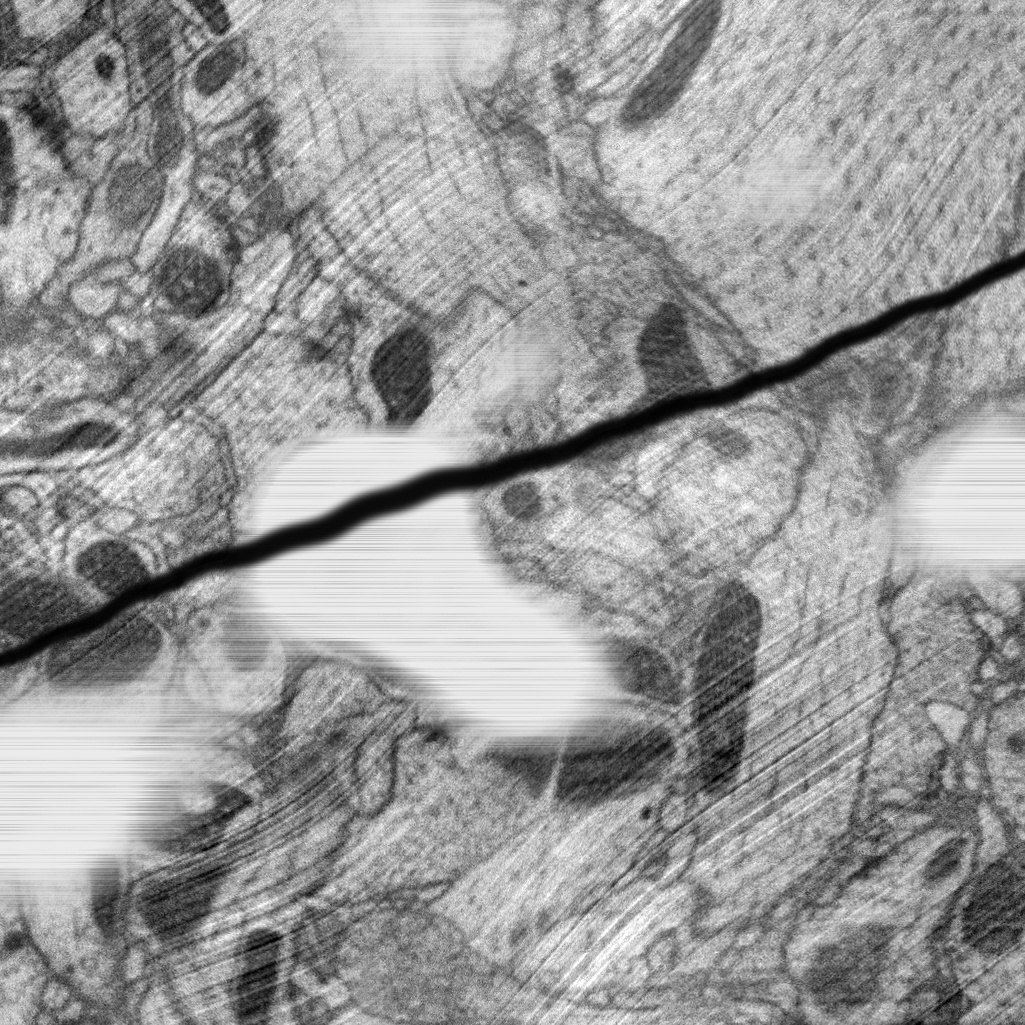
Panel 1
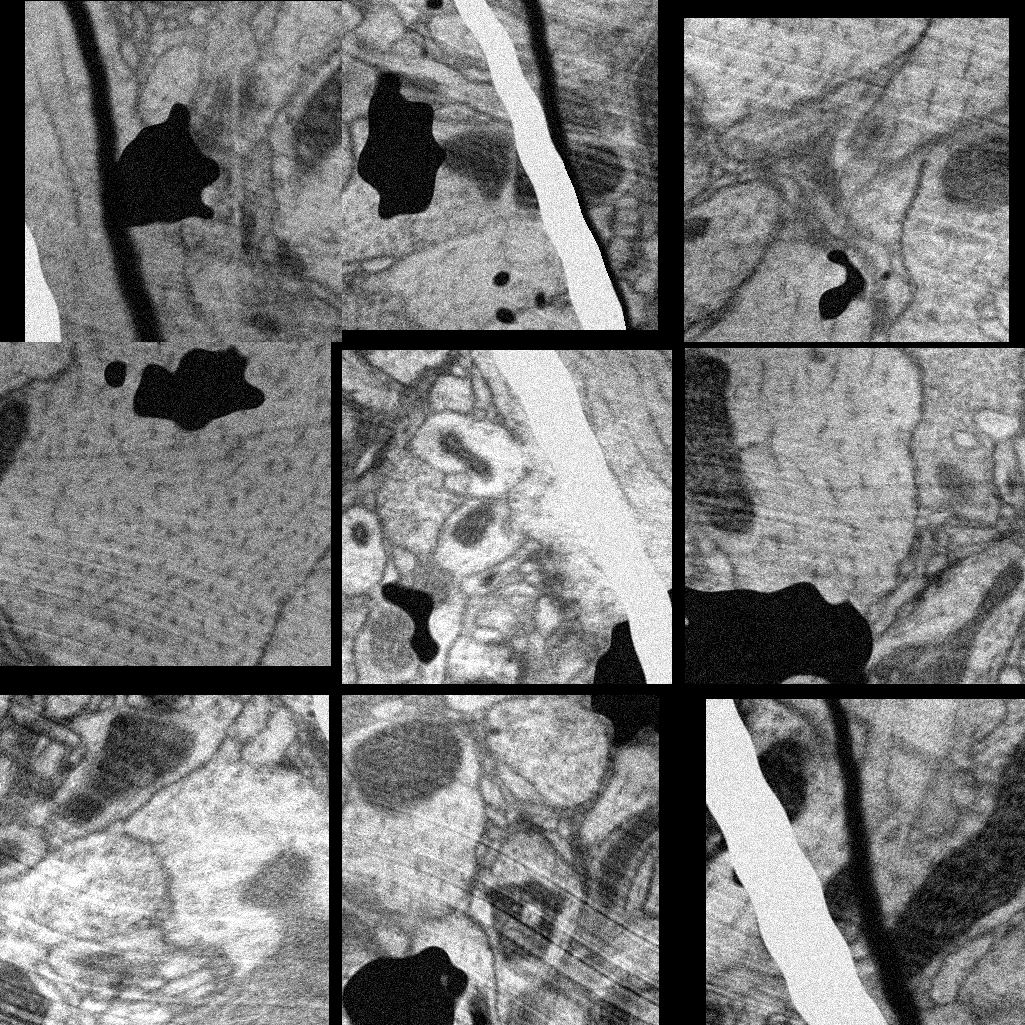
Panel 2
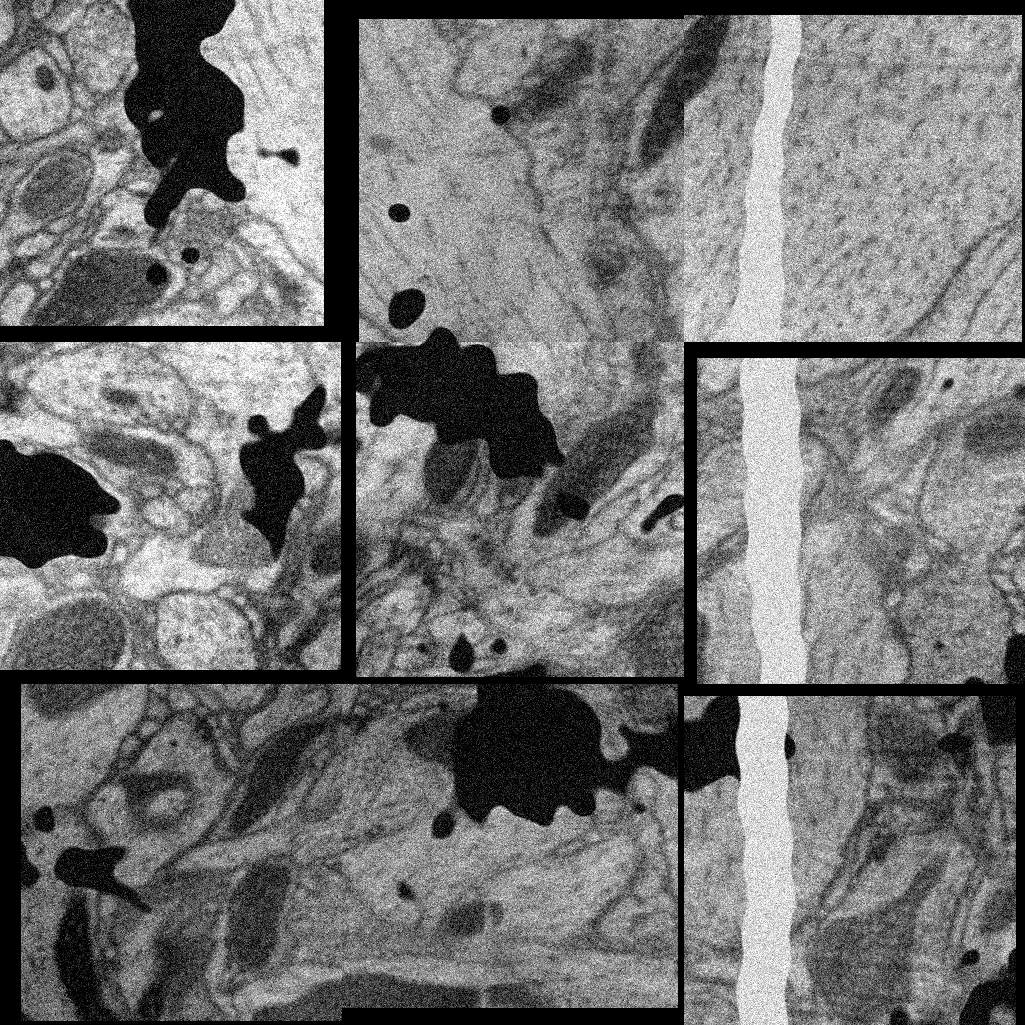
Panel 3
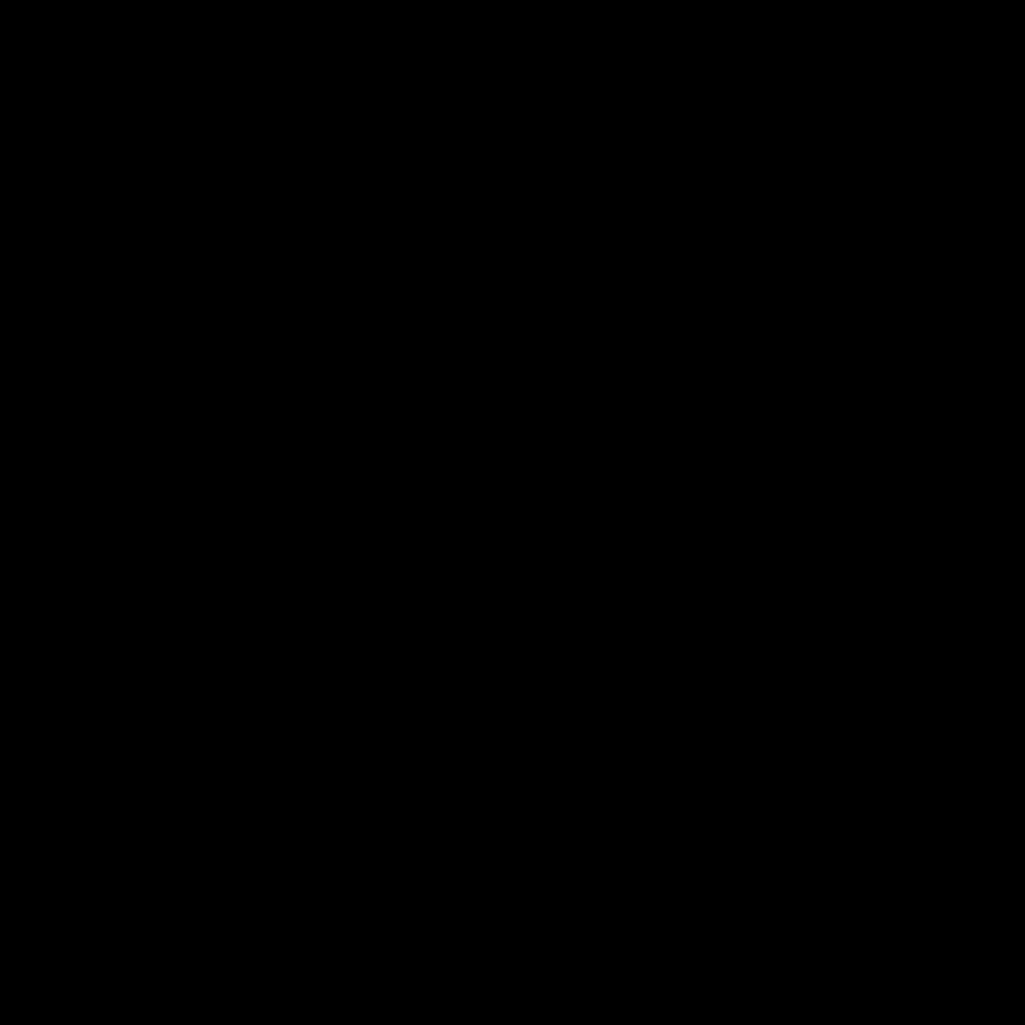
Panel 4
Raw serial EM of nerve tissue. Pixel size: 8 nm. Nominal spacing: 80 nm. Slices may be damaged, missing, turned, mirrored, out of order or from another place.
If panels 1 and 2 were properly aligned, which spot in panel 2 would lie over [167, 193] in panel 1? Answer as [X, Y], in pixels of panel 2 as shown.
[437, 626]

